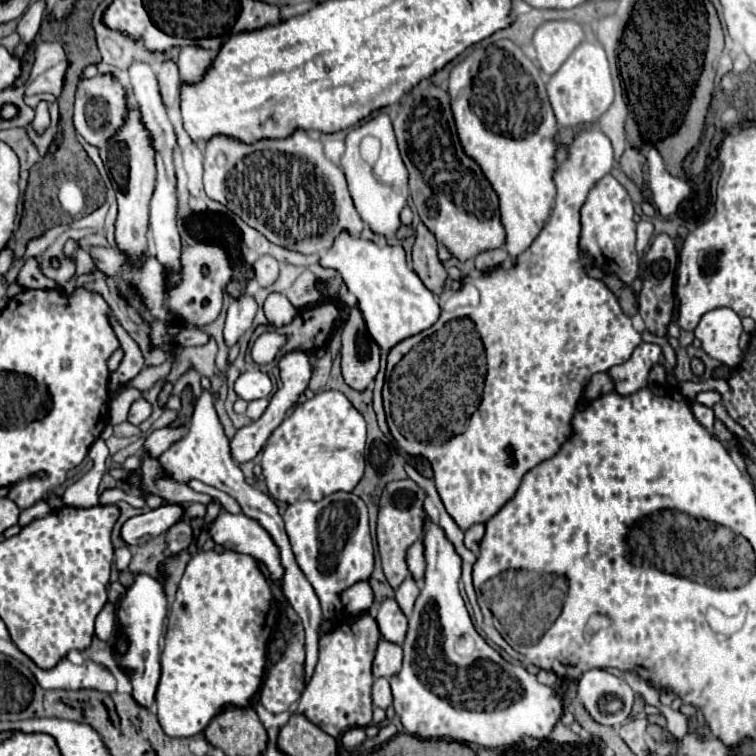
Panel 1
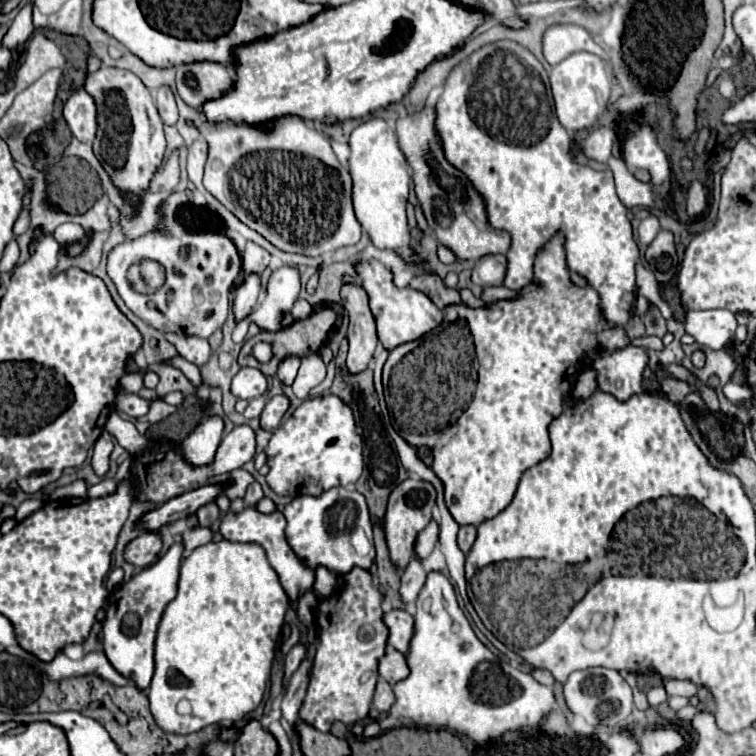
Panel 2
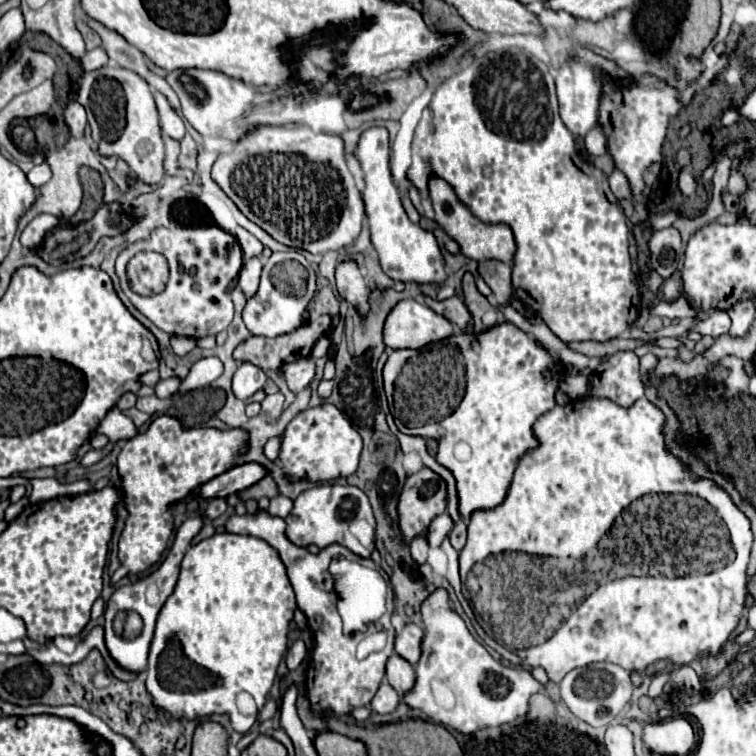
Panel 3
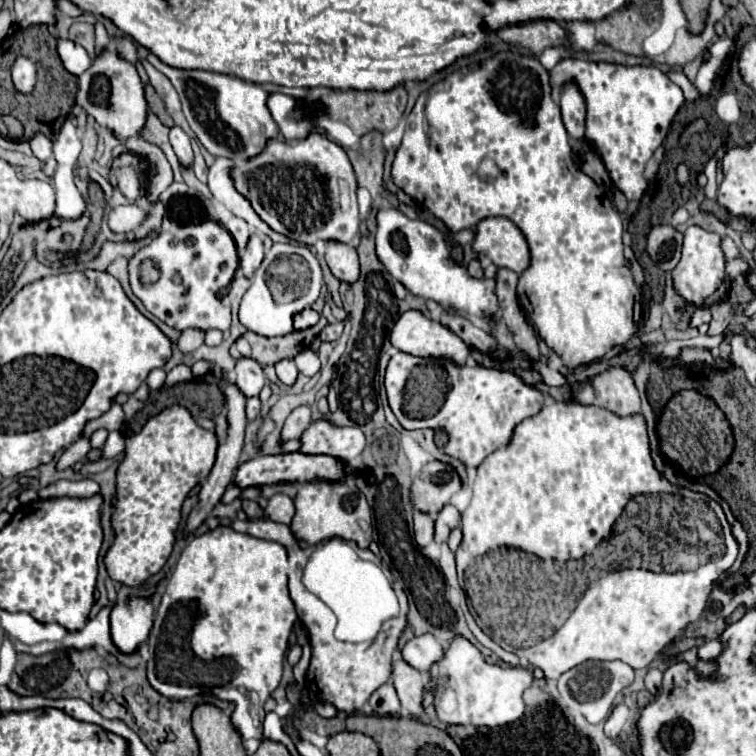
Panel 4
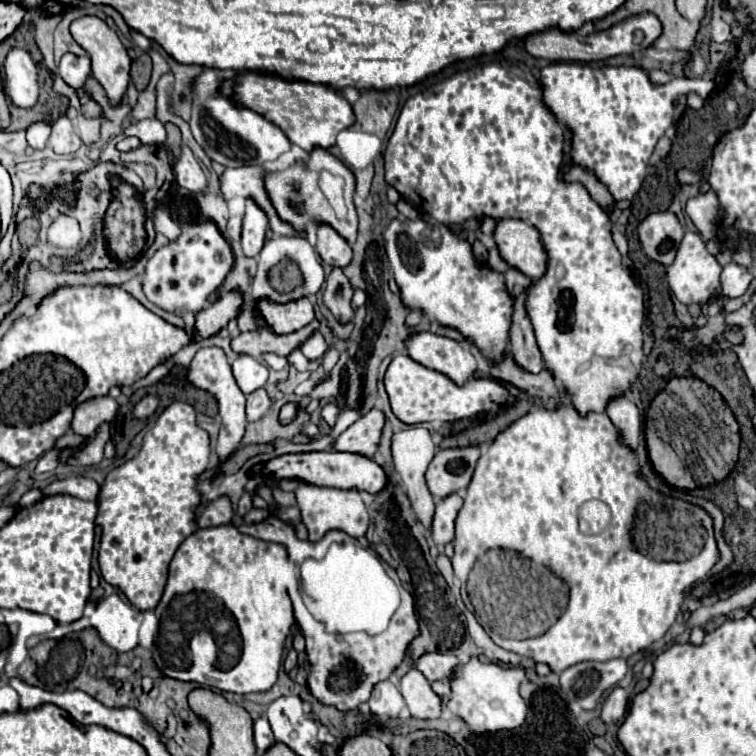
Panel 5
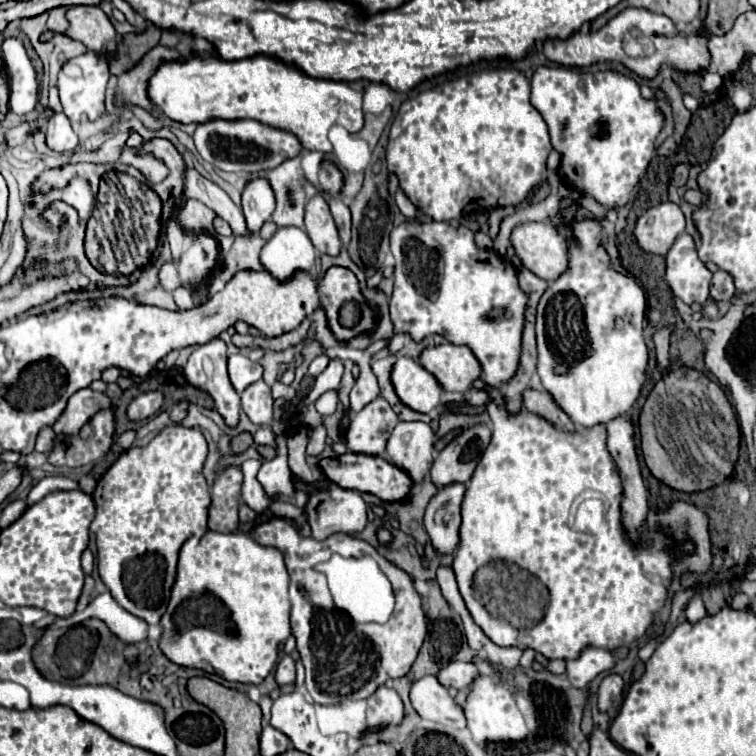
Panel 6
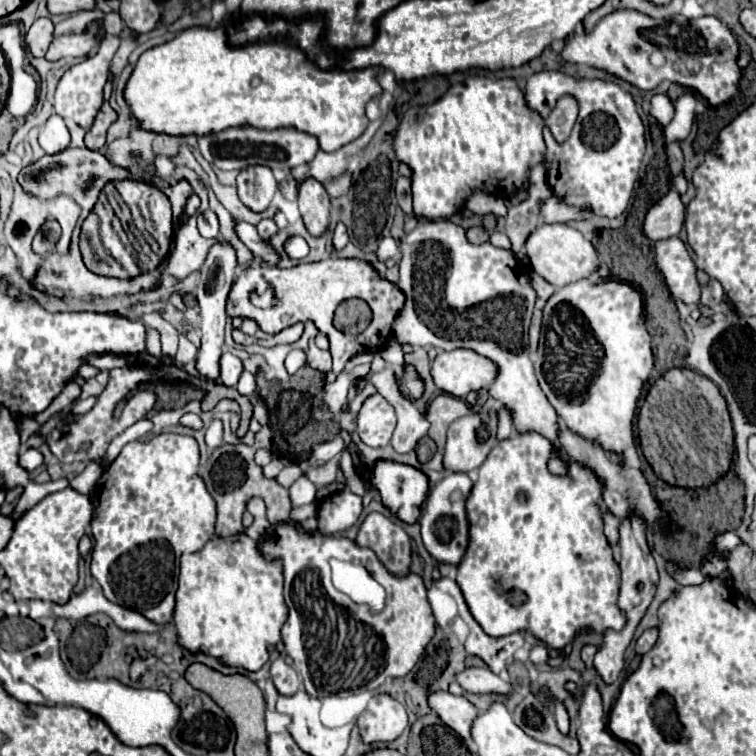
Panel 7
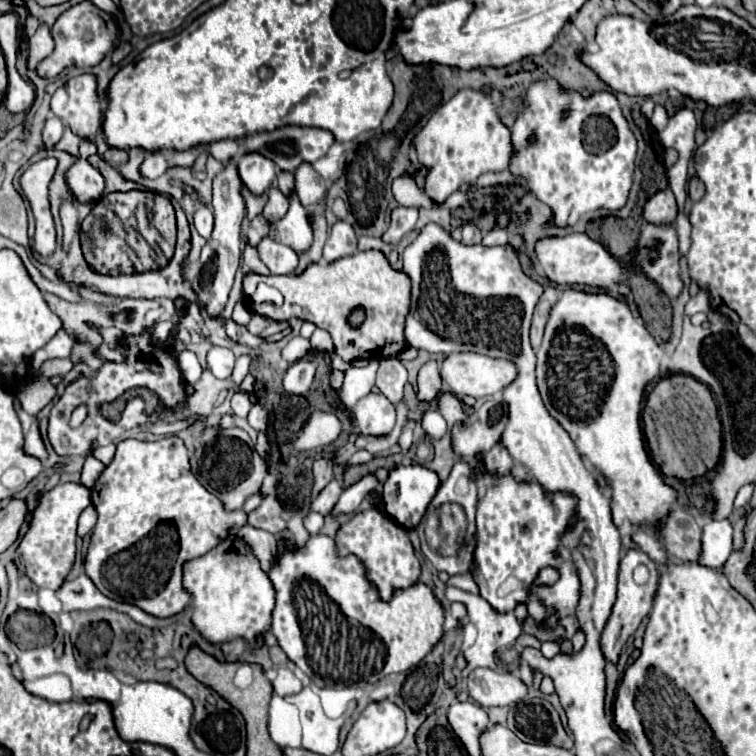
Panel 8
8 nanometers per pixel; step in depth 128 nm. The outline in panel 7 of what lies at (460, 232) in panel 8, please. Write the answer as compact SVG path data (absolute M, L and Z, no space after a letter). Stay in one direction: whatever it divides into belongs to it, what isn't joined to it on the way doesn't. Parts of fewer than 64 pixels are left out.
M480 226L480 228L468 228L466 230L466 236L468 236L468 240L472 242L472 244L484 244L484 242L488 242L488 238L490 238L490 234Z

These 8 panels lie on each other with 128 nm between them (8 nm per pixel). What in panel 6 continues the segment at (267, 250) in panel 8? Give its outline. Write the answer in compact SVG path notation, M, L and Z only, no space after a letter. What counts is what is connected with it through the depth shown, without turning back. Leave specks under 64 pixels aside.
M186 168L184 194L186 194L186 198L200 200L208 208L212 208L220 218L224 218L232 226L234 234L248 236L246 220L242 216L240 208L236 208L236 204L228 198L228 194L220 186L216 186L214 182L210 182L202 174L198 174L194 168Z

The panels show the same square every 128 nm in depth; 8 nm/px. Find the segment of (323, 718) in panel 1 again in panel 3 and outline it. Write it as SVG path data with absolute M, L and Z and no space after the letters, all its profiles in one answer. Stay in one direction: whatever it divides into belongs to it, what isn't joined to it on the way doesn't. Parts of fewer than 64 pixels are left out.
M258 510L256 514L244 514L244 516L234 514L226 520L224 528L230 534L248 534L248 536L266 540L280 554L282 564L286 566L290 584L296 594L296 604L306 614L308 624L312 624L314 640L316 640L316 648L314 648L312 662L310 662L310 676L308 676L308 684L306 684L310 710L316 716L322 716L324 712L344 716L344 714L352 714L354 708L368 706L384 678L384 664L386 664L388 656L392 654L392 638L388 638L388 644L380 652L370 654L364 660L360 660L356 656L360 640L368 638L368 634L366 632L344 634L342 618L338 614L338 596L334 592L336 580L328 570L332 560L338 560L338 558L358 560L358 558L340 544L332 544L332 546L320 550L320 554L310 554L306 548L294 546L284 534L284 530L286 530L284 518L270 516L264 510Z

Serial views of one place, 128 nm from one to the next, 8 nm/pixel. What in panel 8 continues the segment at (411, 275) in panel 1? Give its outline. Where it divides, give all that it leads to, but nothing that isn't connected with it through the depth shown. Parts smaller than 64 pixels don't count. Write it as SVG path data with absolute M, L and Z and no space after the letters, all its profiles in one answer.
M458 352L458 354L450 354L444 358L440 366L440 376L454 396L462 398L468 394L474 398L482 398L482 396L502 394L503 389L516 378L516 366L508 360L490 358L490 356L476 354L476 352Z

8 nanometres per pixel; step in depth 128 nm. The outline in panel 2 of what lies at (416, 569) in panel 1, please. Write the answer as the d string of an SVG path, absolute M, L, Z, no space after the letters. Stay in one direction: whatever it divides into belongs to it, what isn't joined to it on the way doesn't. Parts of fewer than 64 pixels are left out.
M430 522L422 532L420 536L416 538L416 544L414 544L414 556L420 556L420 560L428 558L430 552L434 550L434 542L438 538L438 526L436 522Z

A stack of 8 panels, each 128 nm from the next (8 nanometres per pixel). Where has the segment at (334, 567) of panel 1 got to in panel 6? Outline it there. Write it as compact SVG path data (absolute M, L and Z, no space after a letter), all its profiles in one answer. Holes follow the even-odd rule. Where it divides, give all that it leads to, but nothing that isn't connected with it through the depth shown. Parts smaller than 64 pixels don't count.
M278 454L274 460L268 460L258 470L258 482L266 490L268 496L280 494L280 496L294 496L296 488L288 476L288 462L282 458L278 460ZM330 484L328 488L310 492L304 512L306 512L308 524L312 528L312 538L316 538L316 540L324 540L324 538L328 538L328 536L332 536L336 532L352 536L352 534L362 532L364 526L368 524L368 518L366 518L368 506L362 500L362 494L356 492L356 490L344 490L344 488L336 486L336 484Z

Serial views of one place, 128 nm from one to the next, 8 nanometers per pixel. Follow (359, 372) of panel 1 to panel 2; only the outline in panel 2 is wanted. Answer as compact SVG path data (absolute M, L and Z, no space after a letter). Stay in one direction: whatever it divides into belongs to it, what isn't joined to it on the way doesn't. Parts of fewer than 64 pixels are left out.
M344 284L342 288L344 310L350 318L348 324L348 356L346 368L356 376L356 372L364 372L368 368L374 350L376 350L376 326L372 312L368 308L368 296L362 286Z

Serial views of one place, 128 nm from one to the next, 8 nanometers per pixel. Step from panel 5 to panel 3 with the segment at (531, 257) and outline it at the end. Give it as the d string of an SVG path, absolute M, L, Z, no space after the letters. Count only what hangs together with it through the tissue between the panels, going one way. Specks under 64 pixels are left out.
M432 176L432 180L428 180L428 192L430 192L432 208L434 208L434 220L452 240L458 242L460 252L466 258L476 260L476 262L484 262L484 260L502 260L506 264L512 262L514 252L516 252L516 244L514 244L512 230L508 226L504 226L504 224L484 224L482 220L478 220L466 204L460 204L460 198L456 196L454 188L438 176Z

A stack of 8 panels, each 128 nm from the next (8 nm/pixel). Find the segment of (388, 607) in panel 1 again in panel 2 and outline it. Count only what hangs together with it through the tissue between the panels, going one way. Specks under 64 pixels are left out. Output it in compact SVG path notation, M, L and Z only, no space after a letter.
M390 610L384 614L384 624L388 626L388 644L394 646L398 652L406 654L412 632L414 632L414 618L406 610Z

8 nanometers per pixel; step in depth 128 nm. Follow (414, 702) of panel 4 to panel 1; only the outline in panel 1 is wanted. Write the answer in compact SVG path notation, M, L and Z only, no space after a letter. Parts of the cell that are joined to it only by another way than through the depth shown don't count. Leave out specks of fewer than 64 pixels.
M384 638L378 640L378 648L376 648L376 658L374 658L374 676L394 676L402 666L402 646L400 644L392 644Z

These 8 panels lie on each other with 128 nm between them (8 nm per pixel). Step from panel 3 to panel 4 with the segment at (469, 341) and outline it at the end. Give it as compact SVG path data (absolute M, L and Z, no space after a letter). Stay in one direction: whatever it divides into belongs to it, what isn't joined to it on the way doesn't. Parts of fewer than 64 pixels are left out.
M396 352L390 362L388 362L384 385L387 399L391 410L399 423L406 430L420 430L430 426L430 428L440 428L448 434L448 444L446 444L446 454L462 462L466 468L474 466L478 468L486 456L492 452L506 448L512 442L512 432L516 424L522 420L534 416L540 412L540 408L546 402L546 392L540 392L534 386L524 384L520 376L516 376L512 370L500 370L500 368L486 368L486 366L458 366L450 362L444 366L452 378L452 390L446 398L444 408L428 418L428 420L410 420L404 416L402 409L403 389L408 380L408 374L412 372L414 366L418 366L420 360L414 358L412 354L406 352Z

